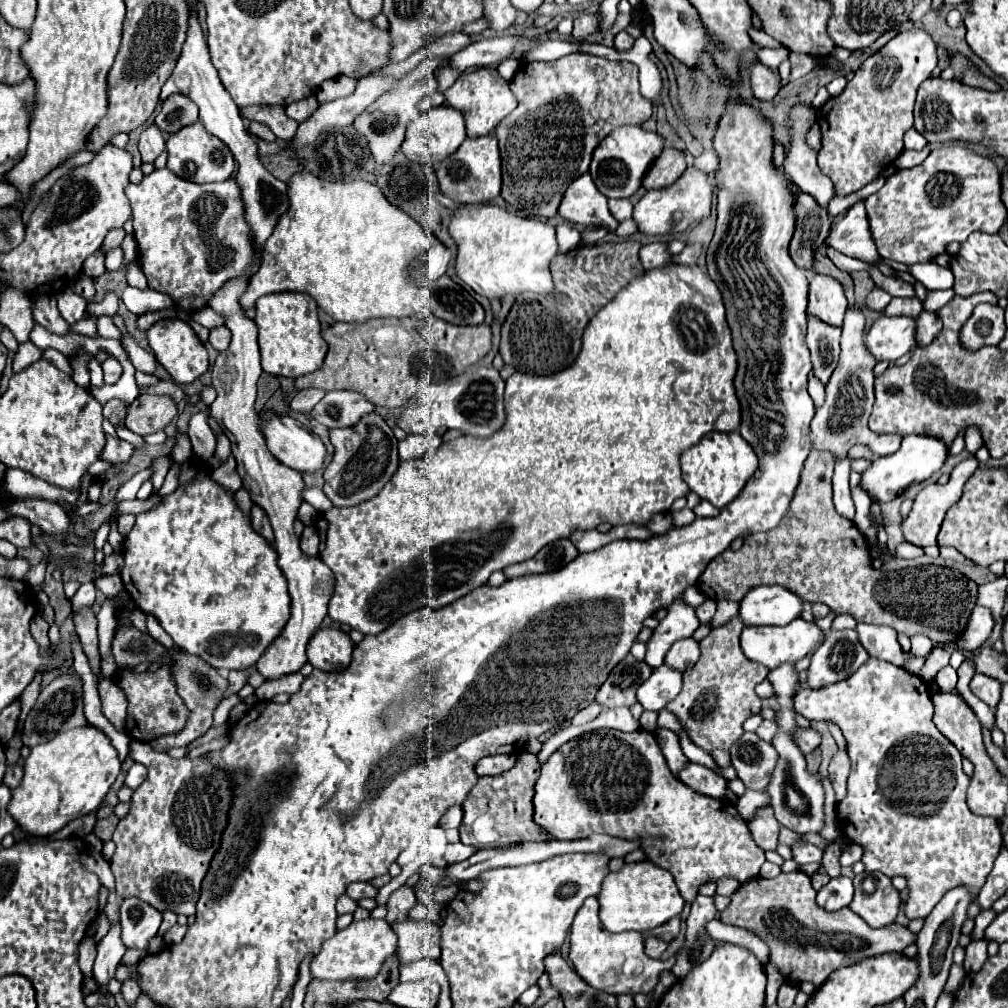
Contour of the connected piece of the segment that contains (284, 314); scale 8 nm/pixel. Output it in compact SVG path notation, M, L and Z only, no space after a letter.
M275 292L261 296L257 300L255 322L259 326L259 348L261 348L261 366L265 372L275 376L297 378L321 368L327 356L327 342L321 336L319 324L319 306L307 294L295 292Z

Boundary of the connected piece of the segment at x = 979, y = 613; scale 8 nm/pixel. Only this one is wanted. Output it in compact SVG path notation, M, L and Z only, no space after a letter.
M975 606L969 616L969 624L965 626L965 632L961 632L961 636L957 636L957 640L953 640L953 644L935 644L933 648L943 648L947 652L953 652L959 648L975 650L989 638L991 630L993 630L991 612L983 606Z

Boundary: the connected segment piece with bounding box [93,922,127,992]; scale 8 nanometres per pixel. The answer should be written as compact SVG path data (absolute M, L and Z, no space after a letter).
M121 922L113 924L107 936L97 944L97 960L93 966L93 976L101 986L101 992L107 992L107 982L115 976L115 970L125 954L125 944L121 944Z

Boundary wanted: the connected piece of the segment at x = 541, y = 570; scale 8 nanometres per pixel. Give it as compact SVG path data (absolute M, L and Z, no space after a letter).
M557 540L553 542L551 546L545 546L541 548L541 552L537 552L537 556L521 562L521 564L515 564L515 566L509 566L503 570L503 574L507 578L517 578L517 576L525 576L525 574L545 574L545 572L557 572L559 568L565 566L565 560L567 564L571 560L577 558L577 548L571 544L571 540Z

